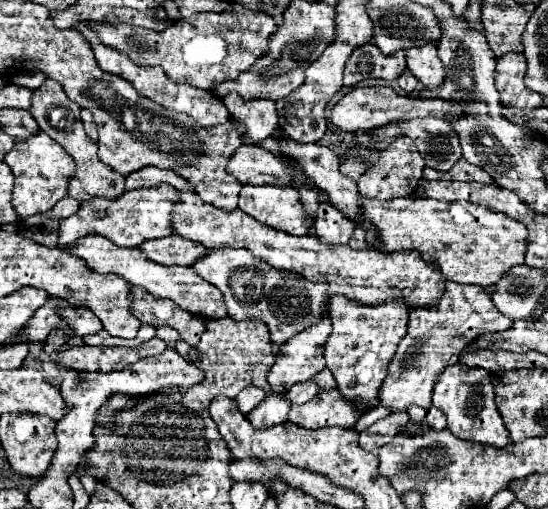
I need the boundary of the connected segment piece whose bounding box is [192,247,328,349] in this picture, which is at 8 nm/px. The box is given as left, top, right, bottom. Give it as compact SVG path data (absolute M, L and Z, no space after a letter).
M212 249L200 257L192 269L208 283L216 285L226 301L228 315L236 321L260 319L270 331L270 341L274 347L282 349L286 341L300 331L322 321L322 309L328 301L328 283L312 283L302 275L290 271L278 271L264 261L258 261L246 249Z

